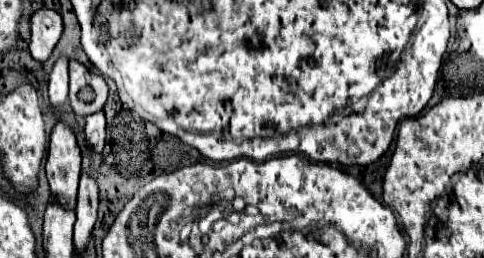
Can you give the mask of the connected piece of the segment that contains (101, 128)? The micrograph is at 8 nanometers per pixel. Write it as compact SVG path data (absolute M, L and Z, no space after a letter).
M98 112L98 114L90 114L86 118L86 142L96 150L96 152L102 152L104 148L104 140L106 140L106 118L104 118L104 112Z

